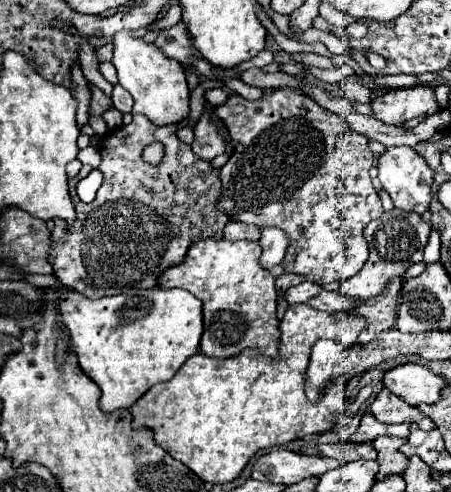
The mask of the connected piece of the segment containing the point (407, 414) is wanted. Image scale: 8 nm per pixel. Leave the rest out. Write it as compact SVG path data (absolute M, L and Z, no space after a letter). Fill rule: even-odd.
M381 389L375 397L375 401L369 405L369 411L387 425L399 425L399 423L417 423L425 425L425 429L433 429L433 421L429 421L417 407L407 405L397 395L393 395L389 389Z

